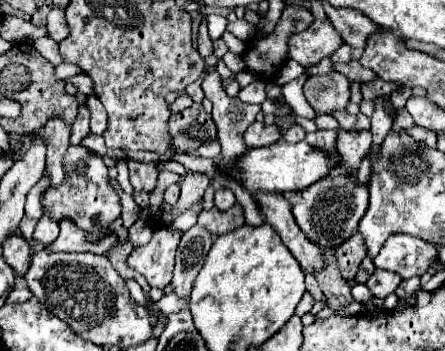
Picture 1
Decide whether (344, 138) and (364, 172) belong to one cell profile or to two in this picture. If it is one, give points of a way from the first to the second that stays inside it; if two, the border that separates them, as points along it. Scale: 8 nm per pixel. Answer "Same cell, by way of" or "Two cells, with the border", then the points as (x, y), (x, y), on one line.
Two cells, with the border (356, 176), (360, 168), (360, 164), (362, 164), (362, 160), (364, 160), (364, 157), (368, 154), (370, 150)

